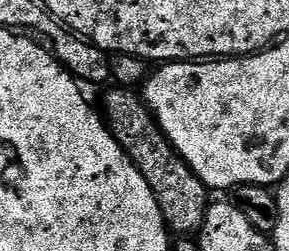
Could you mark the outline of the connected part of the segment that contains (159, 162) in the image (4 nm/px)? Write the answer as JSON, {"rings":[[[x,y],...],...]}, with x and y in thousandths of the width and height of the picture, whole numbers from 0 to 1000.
{"rings":[[[384,347],[356,386],[349,462],[374,522],[439,606],[439,629],[488,681],[502,729],[516,729],[581,916],[606,936],[685,932],[702,908],[702,876],[716,869],[723,757],[578,562],[578,542],[536,486],[536,462],[509,430],[509,406],[478,367]]]}

